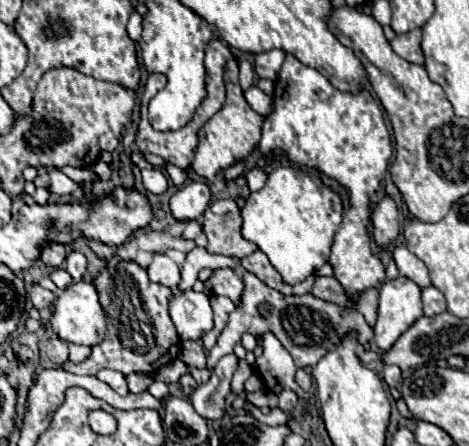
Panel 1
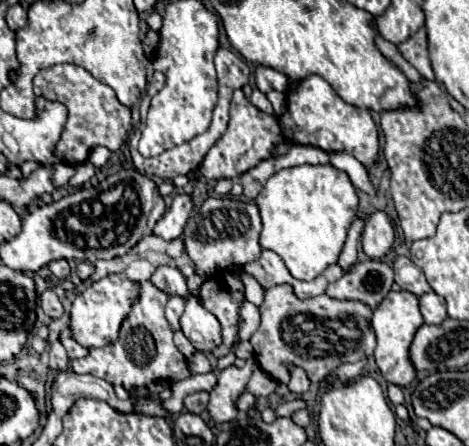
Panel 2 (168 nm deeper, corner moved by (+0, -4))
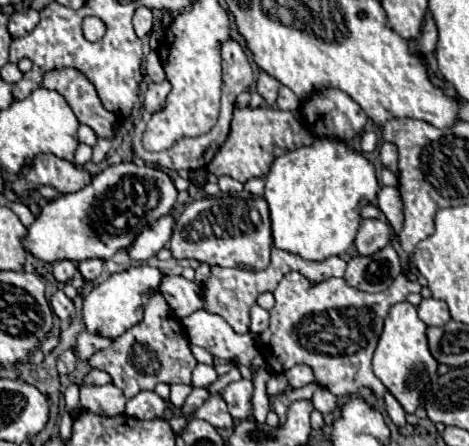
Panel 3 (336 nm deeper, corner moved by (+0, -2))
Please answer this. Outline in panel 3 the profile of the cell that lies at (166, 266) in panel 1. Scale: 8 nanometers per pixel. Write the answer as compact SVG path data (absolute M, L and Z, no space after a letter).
M166 274L160 282L160 292L166 298L166 302L170 304L170 308L180 318L184 318L204 306L202 296L200 296L200 286L182 276Z

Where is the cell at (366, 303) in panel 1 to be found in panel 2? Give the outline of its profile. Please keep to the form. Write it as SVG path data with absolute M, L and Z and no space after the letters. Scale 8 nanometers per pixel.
M364 260L354 264L340 280L326 288L332 298L352 298L376 308L394 284L392 268L382 260Z

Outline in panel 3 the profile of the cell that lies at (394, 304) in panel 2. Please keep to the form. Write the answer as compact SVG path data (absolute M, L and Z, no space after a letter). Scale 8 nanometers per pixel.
M410 302L394 304L384 318L384 330L378 340L376 352L374 352L374 374L380 378L380 382L396 396L396 400L402 404L406 412L414 412L420 400L420 394L432 374L438 368L438 362L428 352L426 342L426 324L418 318L416 308Z

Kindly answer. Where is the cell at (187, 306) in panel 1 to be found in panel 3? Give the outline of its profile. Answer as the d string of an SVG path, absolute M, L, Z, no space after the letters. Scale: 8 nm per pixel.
M196 310L182 320L186 336L192 344L206 348L220 360L236 360L252 368L252 358L260 352L258 338L254 334L236 334L230 324L216 314Z

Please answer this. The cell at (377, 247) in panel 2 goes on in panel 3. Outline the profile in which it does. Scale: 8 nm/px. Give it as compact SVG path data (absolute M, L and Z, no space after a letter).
M362 220L356 234L356 250L362 256L370 256L390 242L390 226L382 220Z

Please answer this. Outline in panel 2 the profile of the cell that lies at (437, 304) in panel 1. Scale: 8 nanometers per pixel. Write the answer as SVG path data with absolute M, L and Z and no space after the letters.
M428 292L428 294L422 294L418 300L420 300L420 312L426 324L442 324L448 318L446 302L438 294Z

